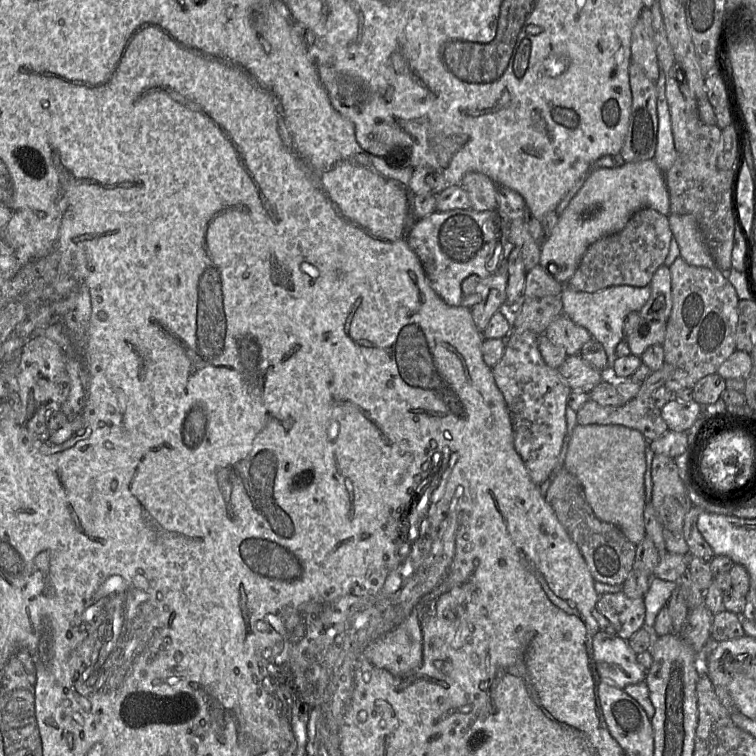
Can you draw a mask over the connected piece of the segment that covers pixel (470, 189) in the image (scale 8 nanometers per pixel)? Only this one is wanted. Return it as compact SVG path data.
M468 172L461 181L467 191L471 208L476 211L496 210L498 208L495 182L480 172Z

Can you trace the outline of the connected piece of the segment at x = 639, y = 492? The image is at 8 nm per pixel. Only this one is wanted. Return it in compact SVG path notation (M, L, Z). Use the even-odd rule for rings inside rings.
M579 425L573 430L566 453L566 470L580 483L585 499L595 515L617 526L626 538L638 545L645 537L645 473L648 440L623 425Z

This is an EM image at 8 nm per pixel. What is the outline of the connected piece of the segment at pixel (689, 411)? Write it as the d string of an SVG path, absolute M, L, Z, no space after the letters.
M673 398L660 411L669 430L687 432L700 417L702 407L694 400L687 402Z

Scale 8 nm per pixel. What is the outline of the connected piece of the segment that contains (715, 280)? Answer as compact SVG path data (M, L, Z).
M681 256L677 257L672 265L669 267L671 272L671 288L672 288L672 310L670 317L666 325L665 340L663 343L664 349L664 362L670 364L678 369L682 369L687 372L691 378L691 383L696 384L700 379L709 374L715 374L718 372L719 367L729 358L729 356L736 351L735 333L738 324L739 313L736 290L727 279L726 273L722 272L718 267L706 268L698 267L688 264Z

